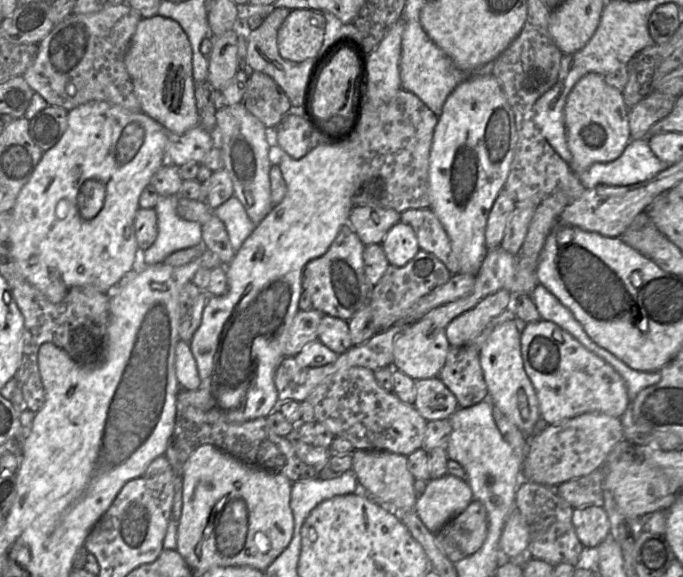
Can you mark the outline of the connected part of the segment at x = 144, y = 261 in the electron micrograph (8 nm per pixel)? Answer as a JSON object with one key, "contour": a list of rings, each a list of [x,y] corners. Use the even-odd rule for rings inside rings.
{"contour":[[[180,194],[160,196],[154,210],[157,214],[158,235],[155,242],[138,255],[133,267],[108,290],[109,296],[117,294],[144,265],[161,263],[171,253],[190,248],[202,242],[201,224],[184,220],[177,214]]]}

